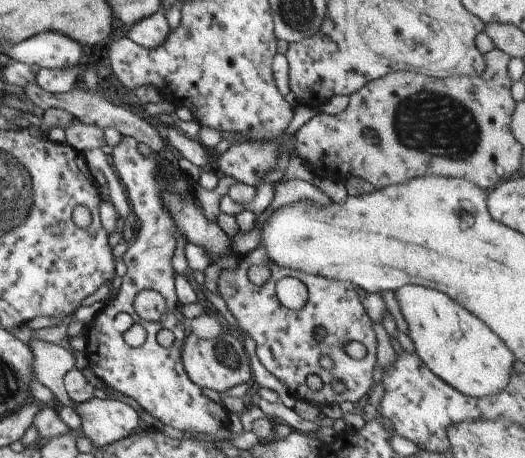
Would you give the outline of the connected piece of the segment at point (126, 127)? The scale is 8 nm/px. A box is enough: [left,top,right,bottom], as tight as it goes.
[23,82,182,160]

